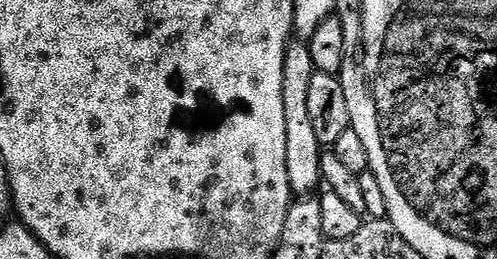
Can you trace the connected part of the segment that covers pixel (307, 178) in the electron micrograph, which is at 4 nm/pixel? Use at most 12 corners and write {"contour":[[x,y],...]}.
{"contour":[[307,41],[282,64],[286,176],[296,196],[322,186],[322,147],[306,105],[318,71]]}

